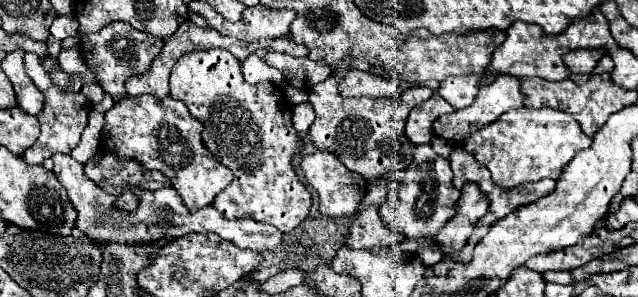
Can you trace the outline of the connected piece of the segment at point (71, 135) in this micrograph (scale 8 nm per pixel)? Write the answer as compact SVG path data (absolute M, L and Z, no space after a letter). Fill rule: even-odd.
M26 53L24 57L24 63L26 63L26 73L30 75L30 79L36 83L36 87L42 91L44 95L44 107L42 111L36 115L38 121L40 121L40 137L38 141L26 149L26 153L22 155L22 159L28 163L28 165L42 165L44 159L52 157L54 153L64 153L64 155L70 155L70 151L78 145L80 141L80 135L88 123L88 111L92 109L92 103L88 103L88 99L80 93L74 93L74 91L64 91L60 87L54 87L54 83L50 81L48 73L44 71L42 63L40 63L40 57L38 55L32 55L32 53Z

